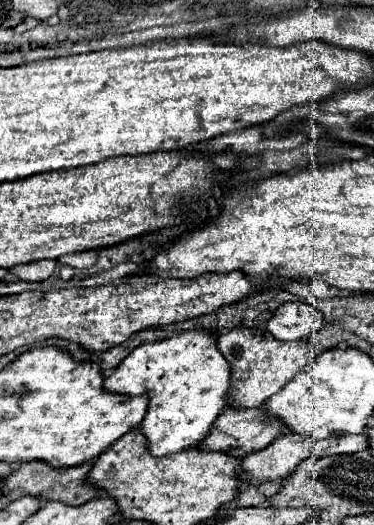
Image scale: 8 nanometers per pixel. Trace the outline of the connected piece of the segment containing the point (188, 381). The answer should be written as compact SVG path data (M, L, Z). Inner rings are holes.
M182 331L166 341L136 347L110 377L104 379L106 393L128 397L148 395L148 413L140 423L150 455L172 455L194 447L206 437L212 421L228 405L230 367L216 347L216 335L206 331Z

